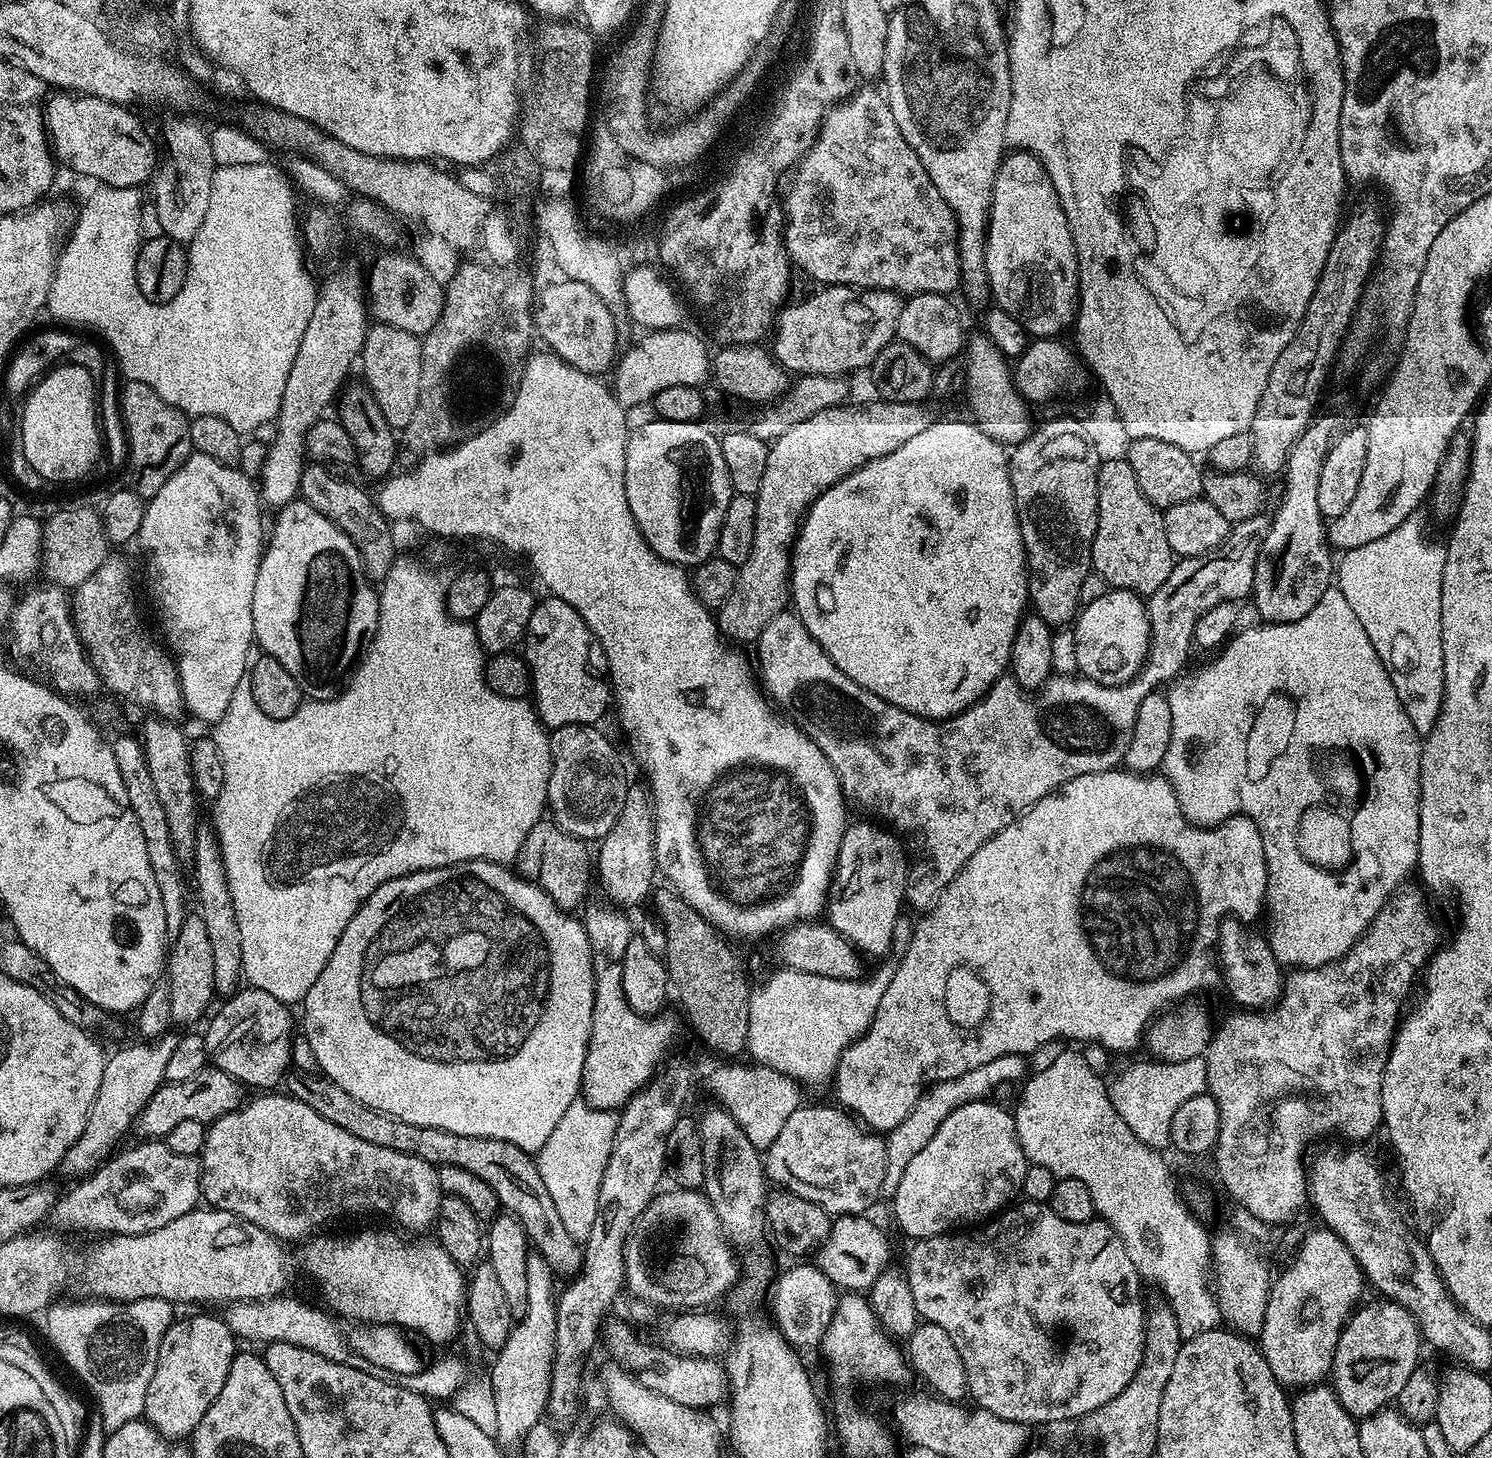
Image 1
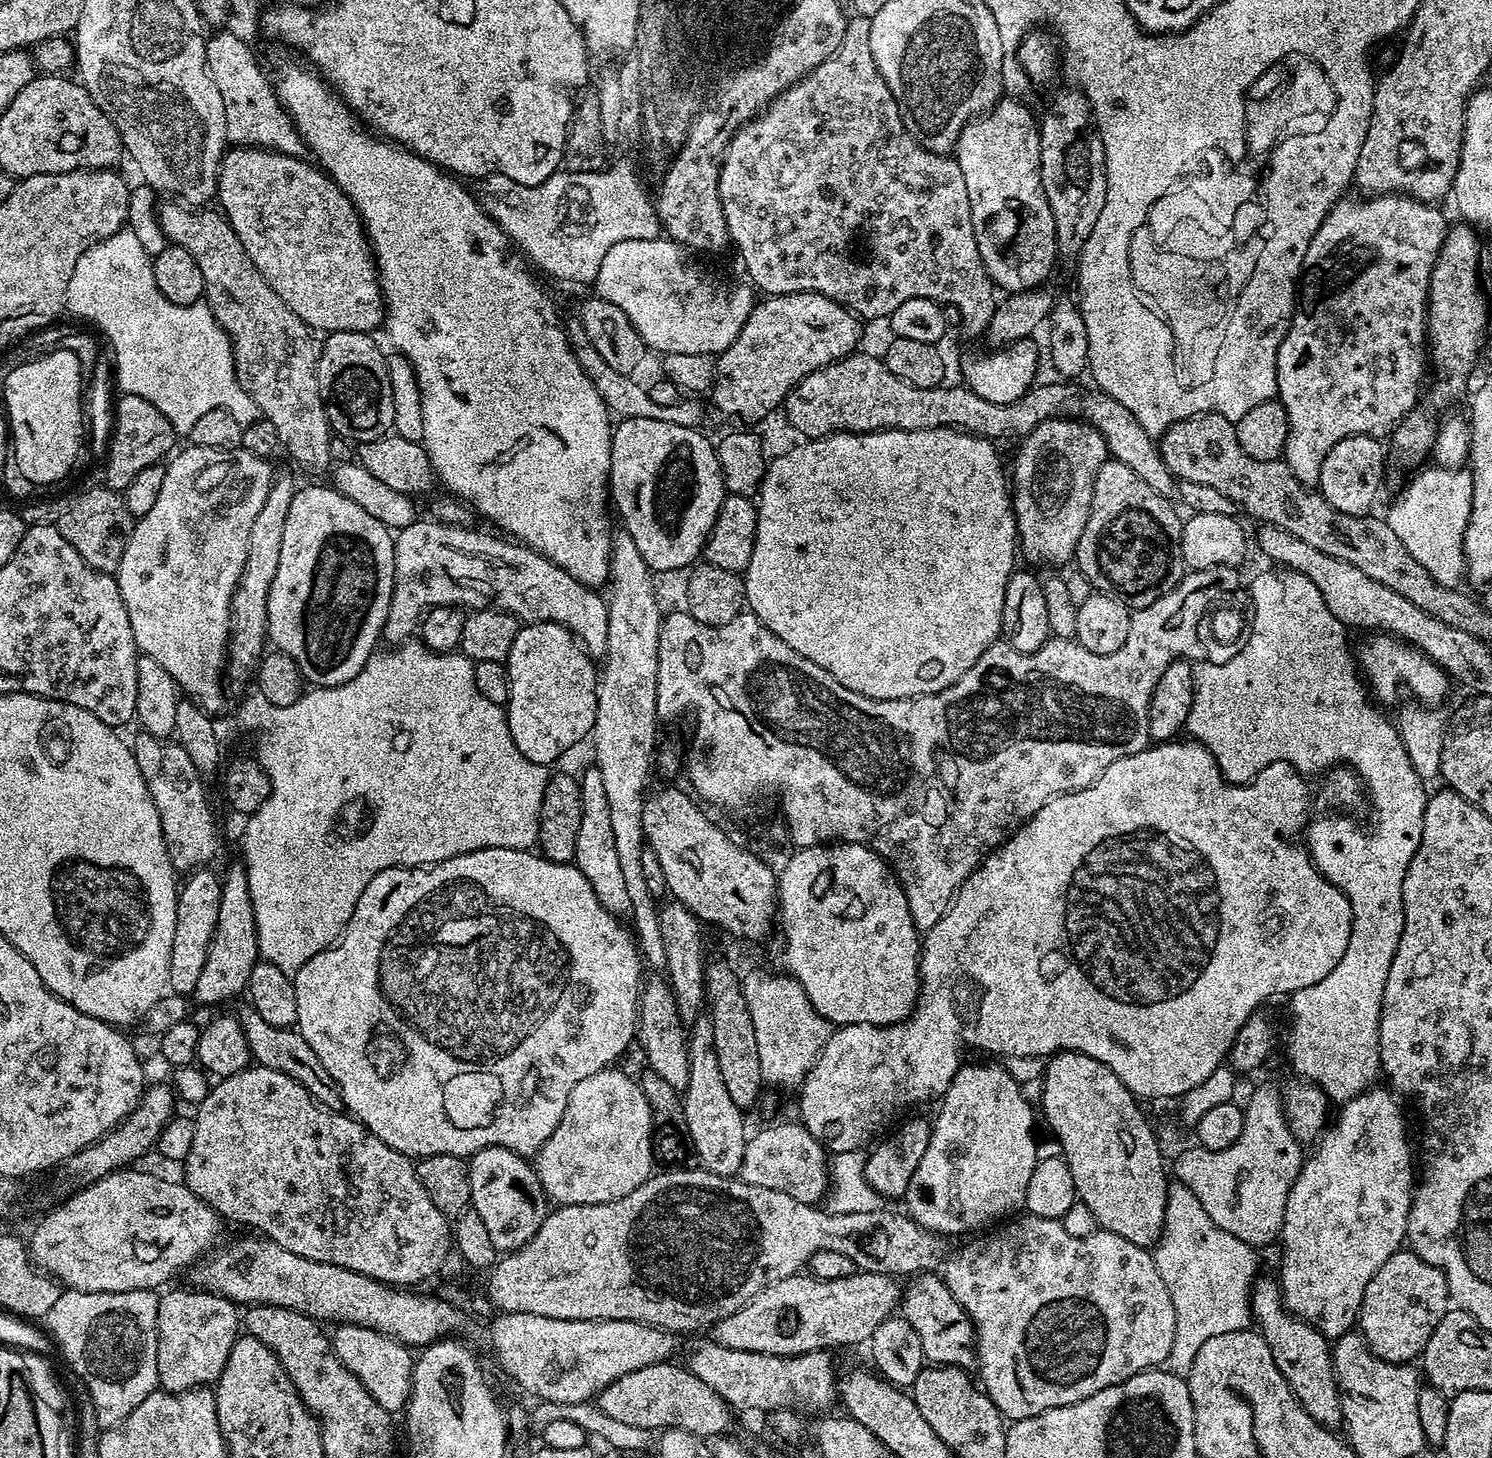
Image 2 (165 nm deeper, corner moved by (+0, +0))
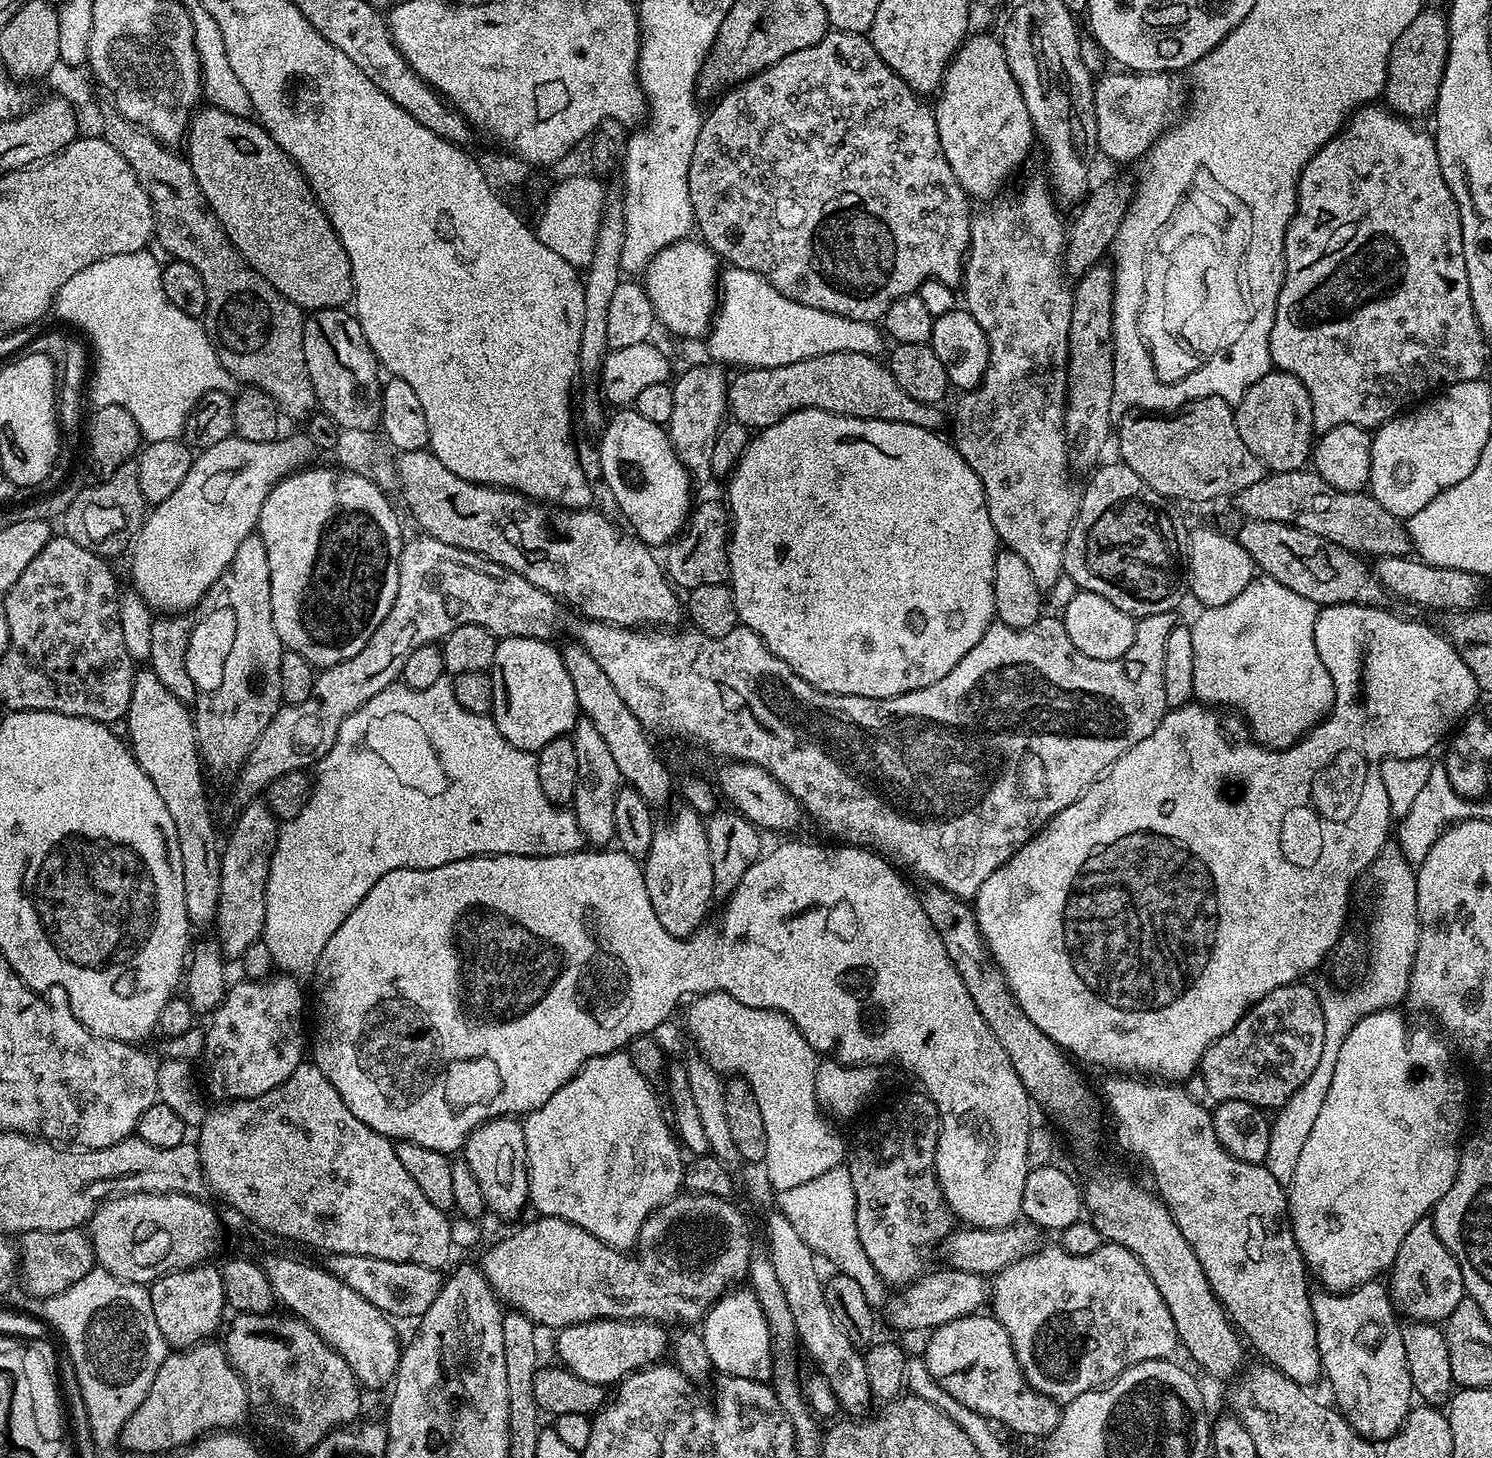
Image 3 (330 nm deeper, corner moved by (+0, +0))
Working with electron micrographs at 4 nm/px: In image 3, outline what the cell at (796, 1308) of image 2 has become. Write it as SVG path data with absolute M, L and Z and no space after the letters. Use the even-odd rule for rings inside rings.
M945 1266L941 1272L930 1272L901 1287L897 1296L896 1293L889 1295L886 1313L888 1312L888 1320L894 1327L901 1328L904 1332L916 1332L919 1328L931 1330L946 1322L952 1322L954 1318L981 1311L989 1303L990 1284L985 1277L951 1266Z

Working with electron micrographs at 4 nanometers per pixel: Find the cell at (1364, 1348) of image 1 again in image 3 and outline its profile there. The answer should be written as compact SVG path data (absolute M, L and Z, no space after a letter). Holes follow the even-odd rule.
M1428 1218L1414 1222L1414 1226L1410 1226L1410 1234L1402 1238L1402 1246L1398 1246L1396 1261L1390 1269L1391 1276L1392 1303L1403 1315L1405 1312L1407 1319L1412 1322L1440 1324L1454 1314L1454 1306L1466 1298L1462 1270L1458 1270L1454 1254L1446 1250Z

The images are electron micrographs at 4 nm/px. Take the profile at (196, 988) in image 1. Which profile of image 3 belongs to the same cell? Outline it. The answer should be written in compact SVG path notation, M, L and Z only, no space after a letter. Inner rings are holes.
M151 670L136 672L132 683L132 697L126 717L128 724L127 743L132 749L132 757L142 766L146 778L154 782L154 790L162 797L166 810L170 810L170 818L174 818L174 826L178 830L178 851L182 853L182 886L186 886L186 914L188 923L193 929L203 924L211 925L216 919L218 894L220 893L220 854L221 841L216 841L216 828L212 825L212 812L208 809L208 796L204 793L205 769L200 759L200 749L196 742L196 725L189 705L183 704L162 682L158 682L158 674Z

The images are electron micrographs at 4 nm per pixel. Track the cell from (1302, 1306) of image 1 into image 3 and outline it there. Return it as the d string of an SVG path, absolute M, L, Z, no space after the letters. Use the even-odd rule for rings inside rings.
M1383 1008L1381 1012L1375 1012L1358 1021L1354 1030L1346 1034L1342 1050L1338 1050L1338 1062L1334 1062L1334 1078L1330 1082L1330 1091L1326 1093L1326 1102L1322 1102L1322 1111L1318 1118L1314 1118L1310 1138L1306 1138L1306 1143L1302 1146L1298 1166L1294 1169L1294 1178L1286 1192L1288 1218L1292 1221L1292 1233L1298 1242L1298 1250L1302 1254L1307 1271L1315 1279L1317 1276L1327 1291L1351 1292L1353 1288L1373 1283L1383 1272L1385 1275L1396 1261L1398 1246L1402 1246L1402 1238L1410 1234L1410 1226L1414 1226L1414 1222L1425 1219L1431 1213L1436 1203L1446 1194L1446 1190L1450 1190L1456 1177L1462 1141L1466 1136L1464 1103L1468 1100L1468 1092L1464 1089L1463 1078L1456 1073L1456 1068L1452 1065L1453 1049L1449 1041L1435 1027L1432 1028L1408 1028L1400 1010Z

